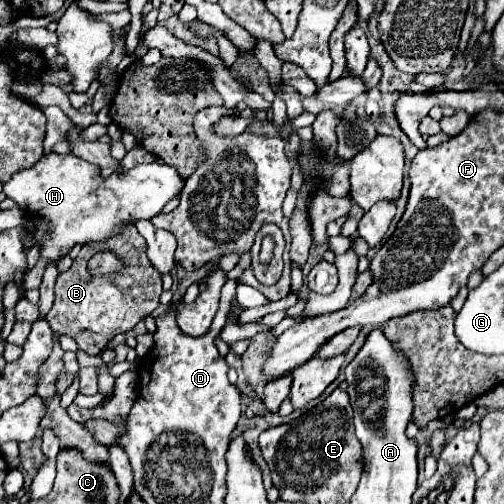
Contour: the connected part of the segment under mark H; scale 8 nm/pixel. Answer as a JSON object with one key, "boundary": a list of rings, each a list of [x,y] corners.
{"boundary":[[[48,154],[40,158],[32,168],[22,170],[14,174],[4,184],[4,194],[12,198],[24,212],[38,214],[50,222],[50,238],[42,242],[42,256],[38,264],[24,274],[24,290],[36,290],[42,282],[42,272],[48,262],[58,260],[62,254],[68,254],[68,250],[74,244],[86,244],[86,242],[102,242],[108,240],[112,234],[120,232],[120,226],[126,222],[136,222],[140,218],[154,218],[162,212],[162,208],[172,200],[178,198],[184,188],[184,178],[180,178],[180,172],[174,166],[166,164],[138,164],[132,170],[126,170],[122,174],[112,172],[108,178],[100,176],[100,168],[94,164],[88,164],[74,154]]]}

